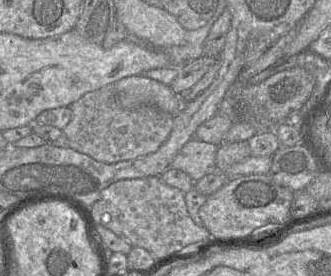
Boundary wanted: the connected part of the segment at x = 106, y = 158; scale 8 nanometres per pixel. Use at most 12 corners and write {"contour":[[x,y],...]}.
{"contour":[[115,83],[68,107],[68,146],[103,163],[156,152],[173,115],[121,107]]}

